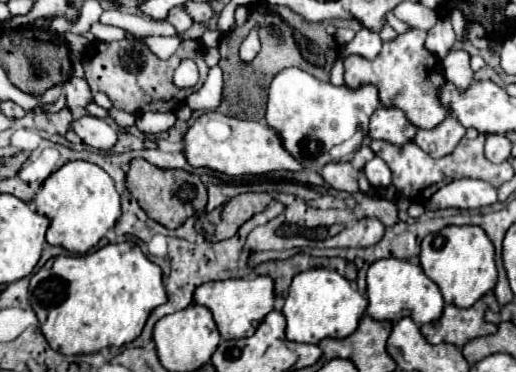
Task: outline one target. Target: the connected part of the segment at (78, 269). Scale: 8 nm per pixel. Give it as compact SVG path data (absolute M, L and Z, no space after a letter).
M134 242L108 244L82 256L48 260L30 280L30 302L50 348L72 356L134 342L150 312L166 302L160 272L160 266L150 262Z

